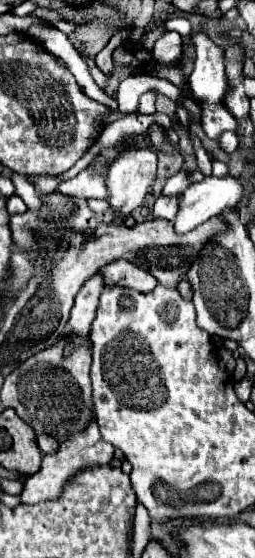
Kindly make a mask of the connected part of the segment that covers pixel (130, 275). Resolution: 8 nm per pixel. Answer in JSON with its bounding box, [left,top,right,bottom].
[100,260,158,292]

